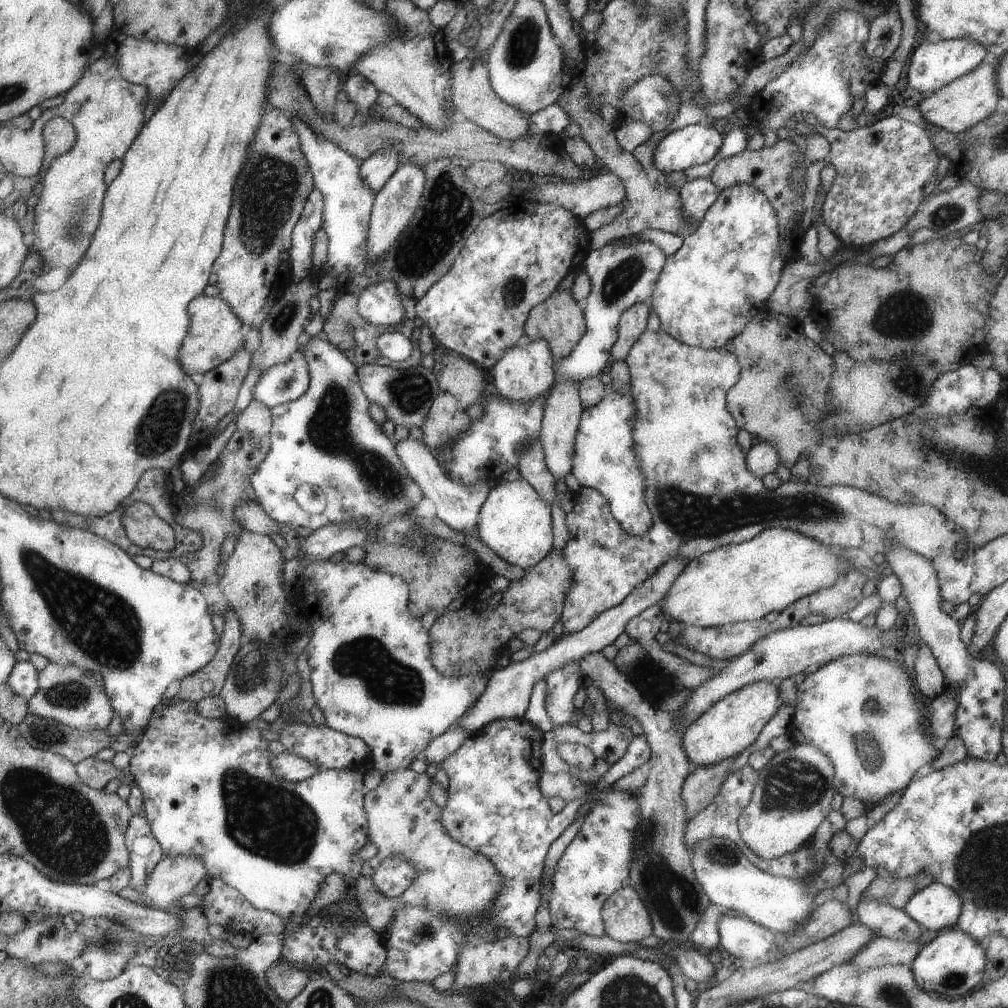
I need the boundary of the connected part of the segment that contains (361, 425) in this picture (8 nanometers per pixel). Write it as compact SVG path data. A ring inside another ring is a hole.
M317 334L303 339L302 345L296 354L307 361L311 382L296 400L269 409L272 419L270 450L249 480L257 504L271 520L290 526L302 536L349 518L360 519L361 526L375 528L377 524L389 522L391 515L399 518L405 512L411 512L424 496L419 485L405 472L396 448L391 444L391 437L386 436L369 416L370 402L360 388L356 367L335 344L319 339ZM301 488L311 488L314 494L321 496L321 512L313 513L313 508L305 508Z

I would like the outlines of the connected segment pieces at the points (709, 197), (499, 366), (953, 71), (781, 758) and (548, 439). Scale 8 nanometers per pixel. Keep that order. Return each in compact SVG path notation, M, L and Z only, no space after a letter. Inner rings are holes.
M709 178L688 179L687 182L681 186L679 193L681 204L683 204L681 214L683 214L685 218L689 218L689 222L693 220L693 224L698 224L701 221L705 210L711 206L718 196L717 188L711 184Z
M543 338L531 340L523 347L511 346L511 348L505 350L504 355L491 368L493 386L497 394L503 396L503 398L521 400L525 403L527 403L527 400L535 400L537 396L547 392L549 386L553 383L552 362L554 362L552 352Z
M971 38L941 39L937 42L923 41L915 46L909 68L907 68L906 78L909 87L919 92L937 91L952 83L959 76L964 76L967 72L973 71L982 61L989 56L988 50L977 40Z
M794 742L787 750L777 752L770 760L758 771L757 784L753 788L751 800L748 806L741 810L737 827L743 843L759 858L773 859L786 853L791 853L798 846L806 844L808 838L813 836L820 822L827 818L831 811L831 801L835 795L833 786L833 762L831 758L817 750L815 746Z
M563 380L553 384L544 406L544 418L541 423L540 444L543 450L543 462L545 468L555 480L563 481L566 474L571 472L573 460L573 442L577 432L579 418L582 412L581 402L578 396L577 383L571 380Z

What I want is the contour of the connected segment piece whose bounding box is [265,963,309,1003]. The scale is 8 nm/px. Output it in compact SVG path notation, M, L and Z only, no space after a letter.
M277 964L273 972L269 969L265 972L268 981L273 984L273 992L285 1003L289 1003L309 982L307 971L286 968L285 964Z

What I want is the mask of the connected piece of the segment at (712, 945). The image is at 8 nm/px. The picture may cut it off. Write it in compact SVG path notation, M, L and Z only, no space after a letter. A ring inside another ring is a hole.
M711 902L709 906L703 910L701 918L697 920L695 928L690 935L690 942L698 950L708 952L716 950L719 944L719 930L717 930L718 918L721 916L722 910L717 908Z

